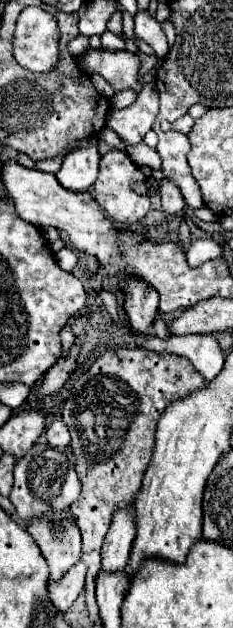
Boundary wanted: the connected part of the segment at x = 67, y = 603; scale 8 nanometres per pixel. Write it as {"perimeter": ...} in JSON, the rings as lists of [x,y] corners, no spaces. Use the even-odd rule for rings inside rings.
{"perimeter":[[[78,562],[62,580],[48,582],[48,598],[54,604],[54,608],[58,608],[58,612],[66,612],[74,604],[78,594],[84,590],[84,576],[86,566]]]}

